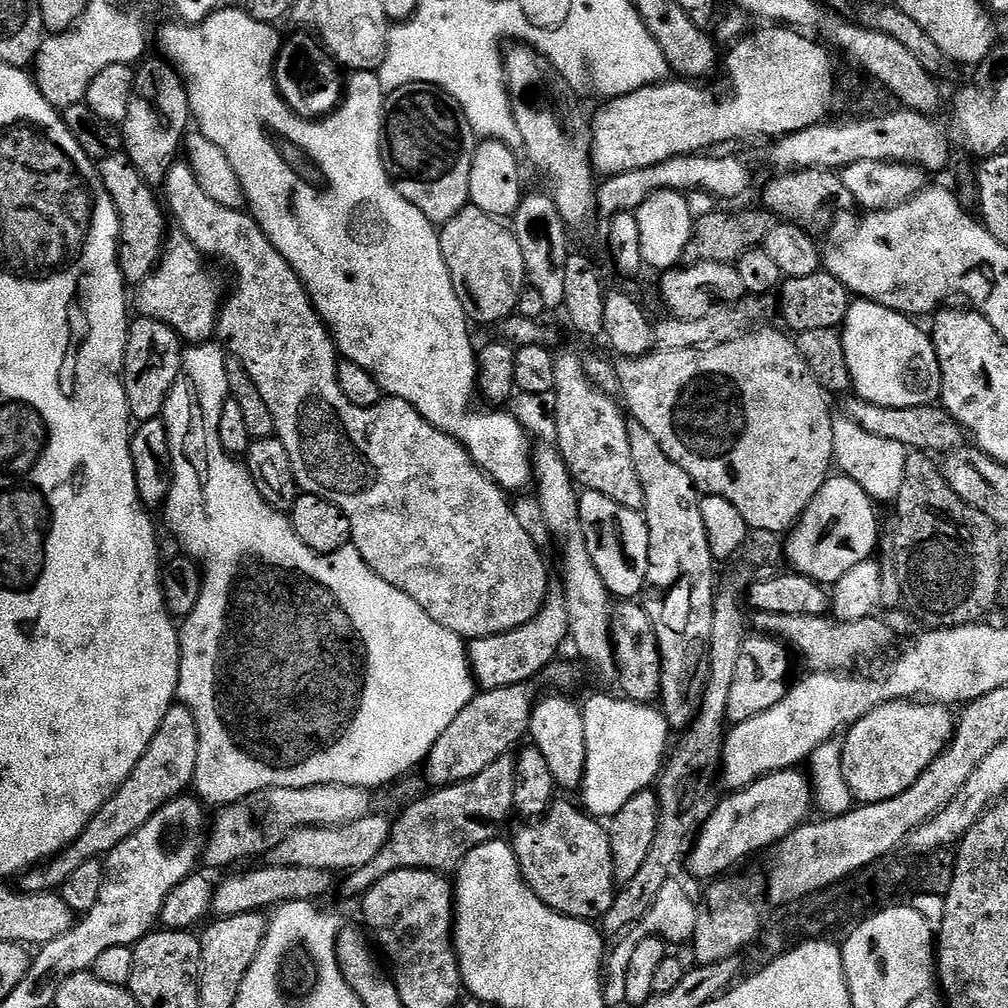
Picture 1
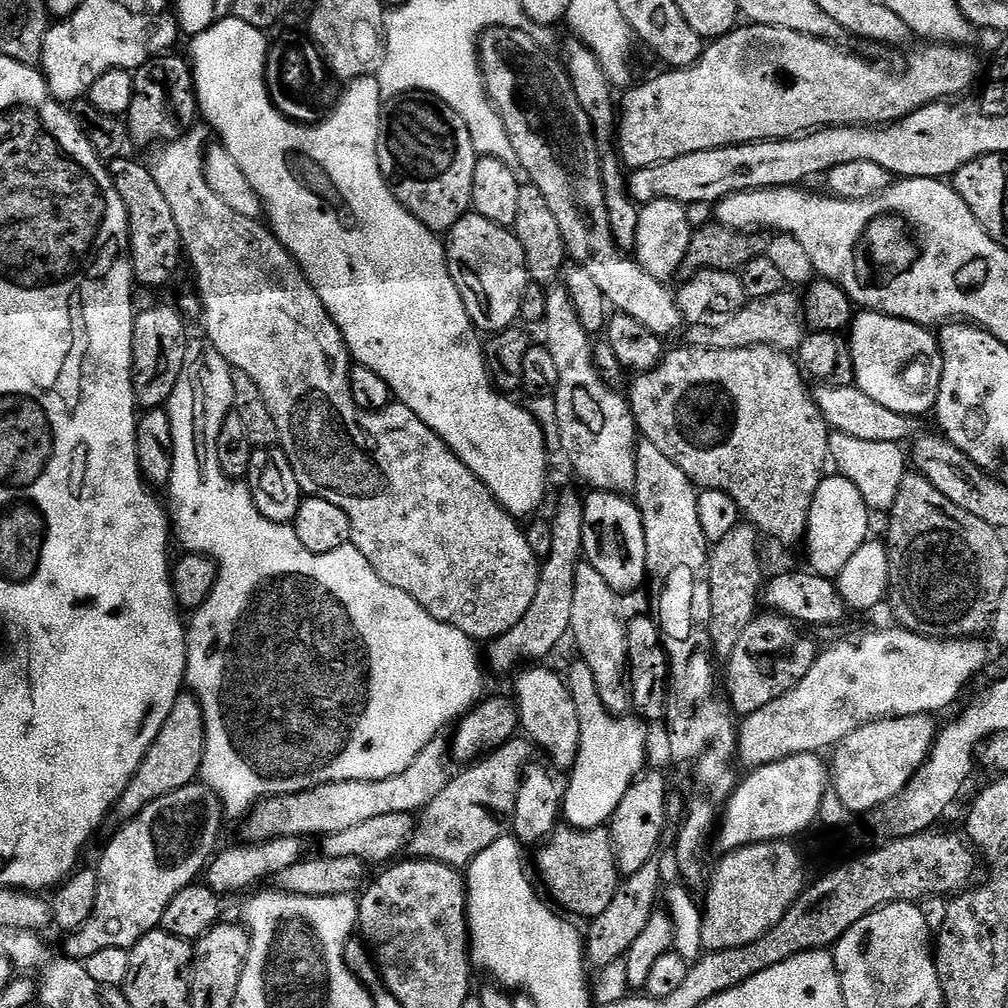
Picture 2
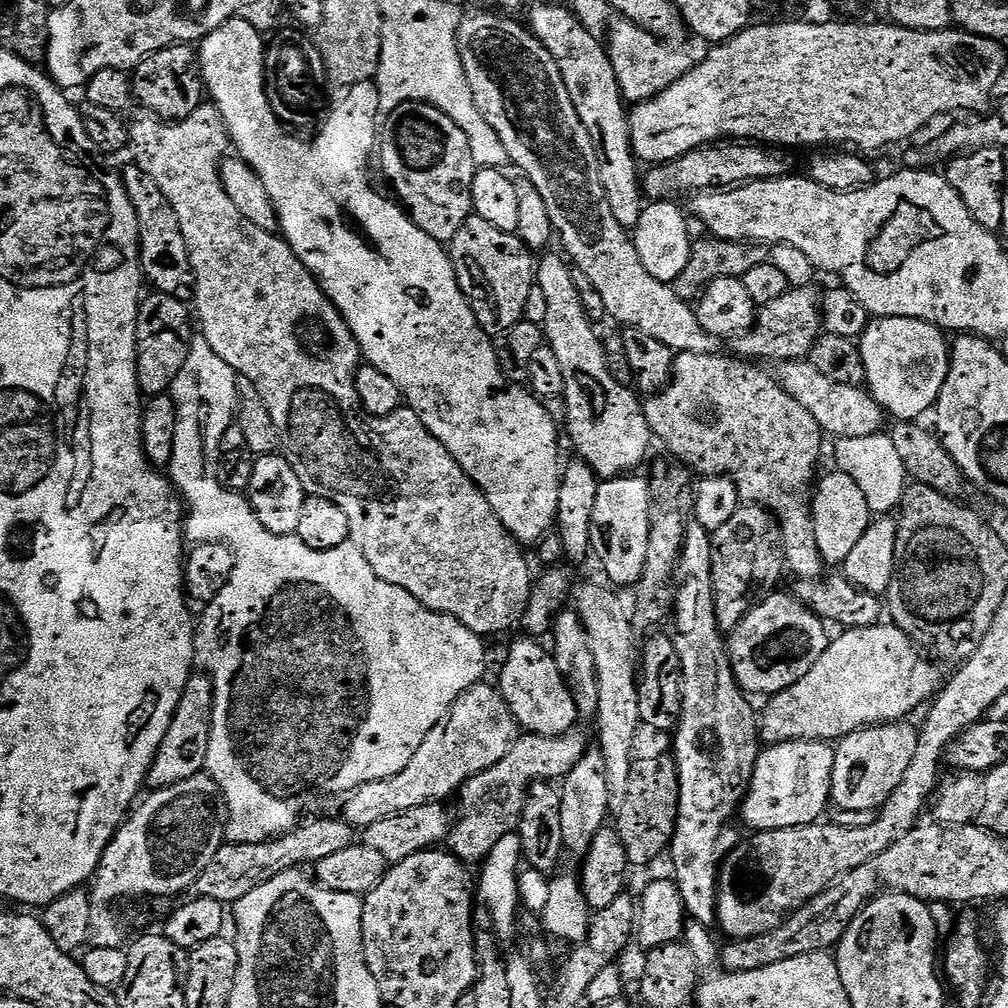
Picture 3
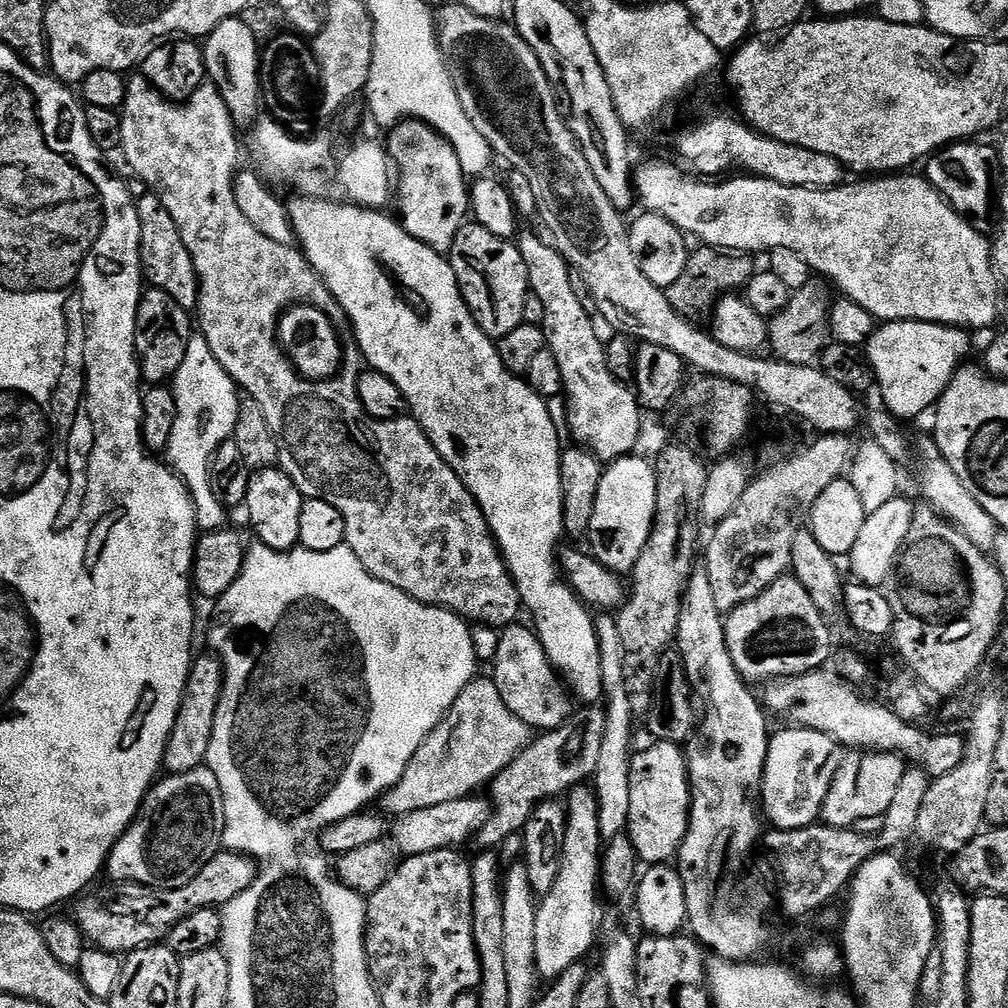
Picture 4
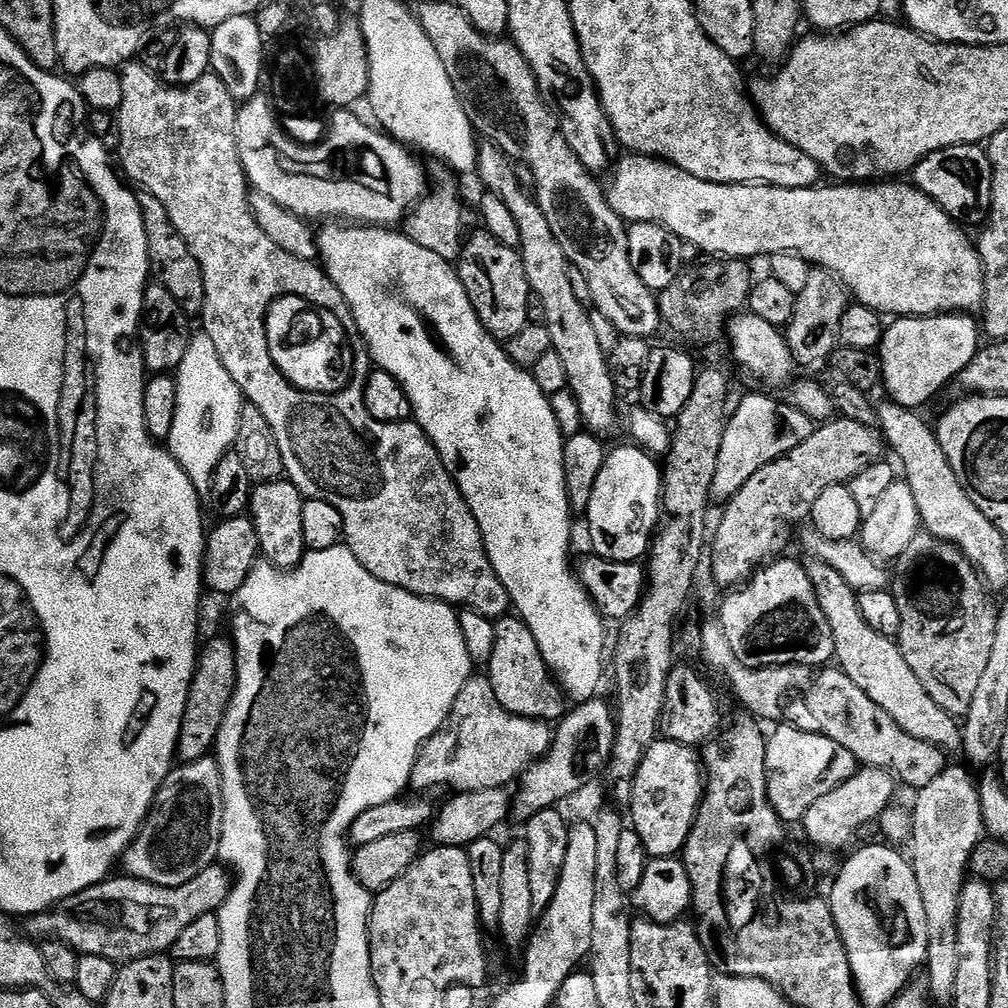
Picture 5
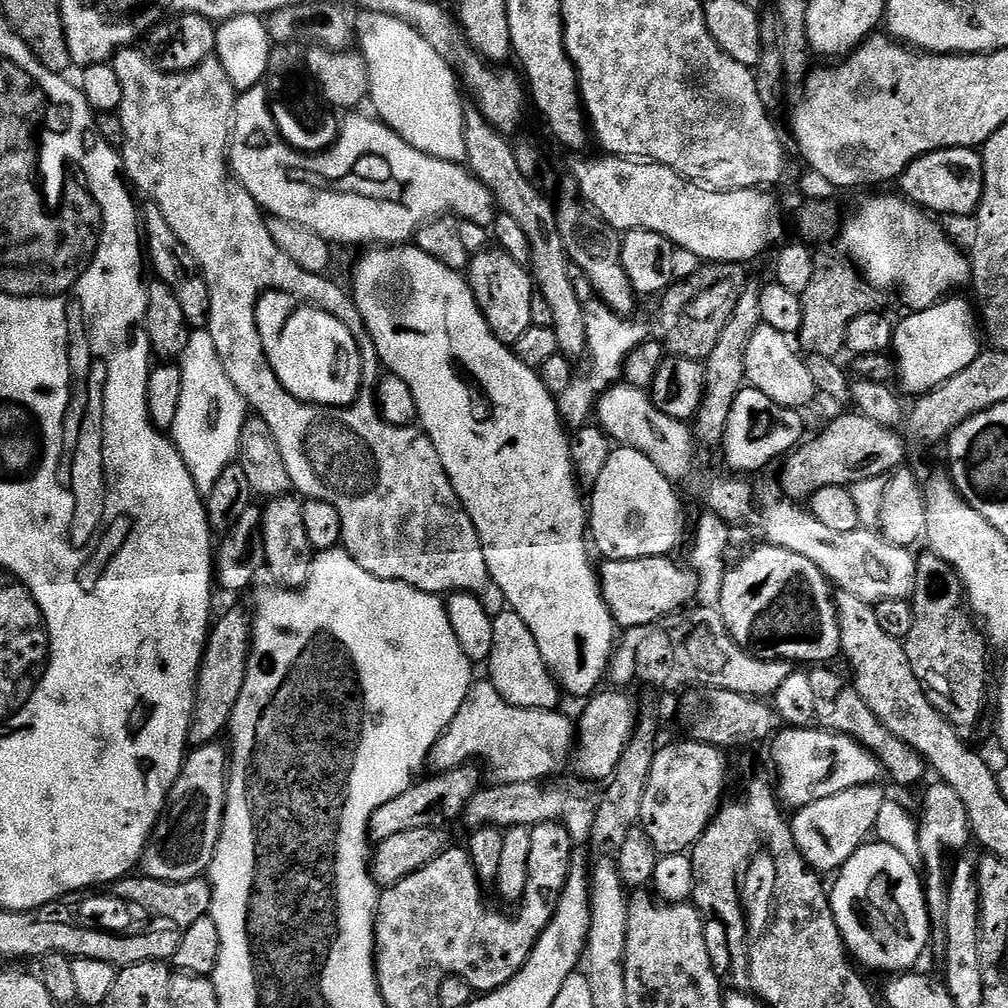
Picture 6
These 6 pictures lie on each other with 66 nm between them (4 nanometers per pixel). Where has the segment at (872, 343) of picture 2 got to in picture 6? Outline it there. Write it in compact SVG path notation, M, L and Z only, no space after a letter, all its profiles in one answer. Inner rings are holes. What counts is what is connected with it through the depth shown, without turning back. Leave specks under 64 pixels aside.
M945 298L926 310L912 312L901 324L895 325L896 337L892 339L892 348L894 349L898 384L901 389L904 387L906 391L913 392L913 397L919 398L924 393L937 388L942 382L954 378L954 374L966 370L966 366L970 366L970 362L974 362L974 358L982 351L977 313L971 303L968 305L966 301L956 299Z

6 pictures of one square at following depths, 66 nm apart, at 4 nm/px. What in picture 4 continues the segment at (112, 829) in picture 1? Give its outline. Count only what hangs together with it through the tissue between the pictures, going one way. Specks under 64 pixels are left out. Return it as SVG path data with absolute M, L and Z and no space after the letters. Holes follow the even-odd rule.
M197 655L193 659L186 690L182 694L178 718L174 718L174 730L170 730L170 738L166 742L163 766L165 773L186 774L195 768L205 767L210 750L210 738L214 734L214 718L218 714L218 702L222 698L224 685L224 664L219 656L207 655Z

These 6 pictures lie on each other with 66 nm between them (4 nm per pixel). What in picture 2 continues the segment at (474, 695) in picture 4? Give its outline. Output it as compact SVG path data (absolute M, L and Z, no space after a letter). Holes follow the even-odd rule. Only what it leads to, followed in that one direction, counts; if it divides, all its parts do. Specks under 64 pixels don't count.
M437 738L431 740L428 745L402 770L402 774L394 774L390 778L381 780L355 780L354 782L338 782L337 784L319 784L305 792L295 792L289 796L271 796L268 800L262 800L255 808L247 813L248 836L247 843L264 844L268 840L277 840L283 836L317 836L323 838L330 834L342 834L342 830L351 830L353 826L359 826L362 822L370 822L370 818L383 818L385 814L413 814L419 813L448 784L450 779L450 744L447 739Z

